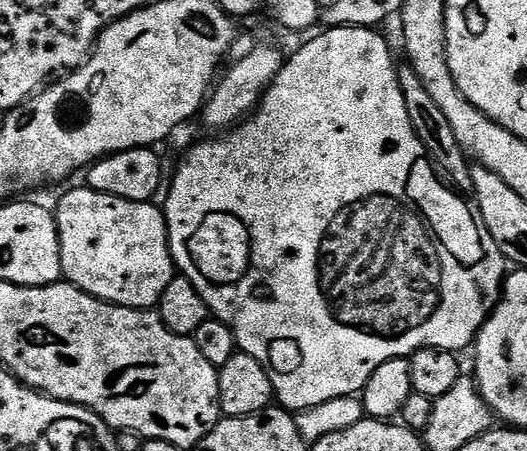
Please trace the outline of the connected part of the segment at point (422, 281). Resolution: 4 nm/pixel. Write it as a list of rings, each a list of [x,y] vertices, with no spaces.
[[[333,27],[324,30],[322,33],[324,35],[319,35],[316,39],[309,40],[300,51],[295,51],[292,55],[289,55],[282,69],[277,73],[275,80],[268,85],[267,91],[263,95],[263,98],[260,99],[258,107],[243,122],[224,130],[220,134],[223,135],[220,139],[207,139],[204,143],[197,144],[180,161],[175,175],[172,174],[170,176],[171,192],[167,198],[167,206],[165,208],[167,240],[171,242],[171,256],[175,258],[175,266],[178,274],[183,275],[189,280],[197,289],[197,293],[201,293],[208,312],[214,318],[221,320],[225,325],[229,325],[229,329],[233,329],[238,350],[242,354],[253,356],[262,367],[267,369],[269,381],[275,390],[274,398],[277,400],[278,406],[292,413],[298,413],[310,407],[316,407],[325,401],[333,401],[337,397],[345,397],[346,395],[358,396],[365,384],[369,381],[369,377],[373,377],[375,370],[381,365],[385,365],[385,361],[408,358],[423,347],[440,347],[446,351],[454,351],[456,353],[463,353],[466,347],[468,350],[474,344],[475,340],[478,339],[479,330],[487,322],[492,311],[495,310],[495,304],[499,301],[505,282],[505,270],[503,271],[505,260],[499,251],[499,246],[493,241],[491,235],[481,230],[480,220],[477,218],[476,212],[469,206],[469,203],[469,208],[467,208],[466,201],[461,196],[454,195],[450,191],[452,188],[440,178],[437,174],[435,164],[431,162],[430,157],[427,155],[425,145],[421,145],[421,141],[415,135],[413,121],[409,121],[409,109],[405,109],[405,97],[401,93],[397,62],[395,63],[394,57],[391,56],[390,45],[378,35],[380,33],[378,30],[370,27]]]

